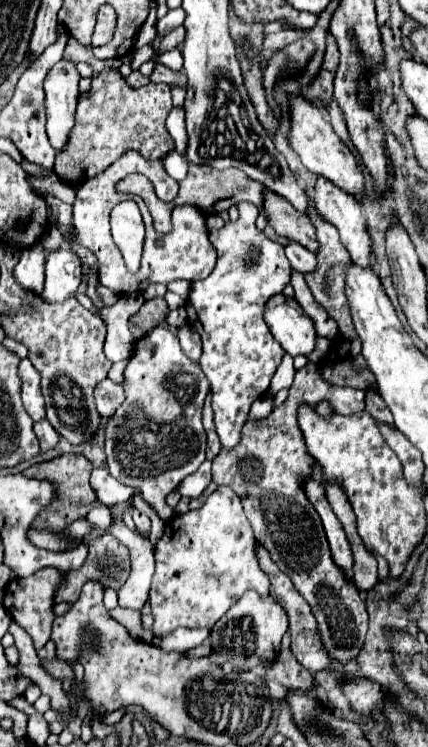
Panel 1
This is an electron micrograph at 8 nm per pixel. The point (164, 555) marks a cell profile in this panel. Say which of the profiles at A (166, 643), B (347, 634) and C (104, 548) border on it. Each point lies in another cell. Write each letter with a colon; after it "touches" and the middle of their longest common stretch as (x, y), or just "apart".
A: touches (182, 626)
B: touches (243, 510)
C: apart

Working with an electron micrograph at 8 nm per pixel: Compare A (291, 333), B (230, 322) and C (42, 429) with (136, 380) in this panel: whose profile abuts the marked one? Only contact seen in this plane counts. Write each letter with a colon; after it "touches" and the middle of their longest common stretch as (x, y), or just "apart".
A: apart
B: touches (205, 375)
C: apart

